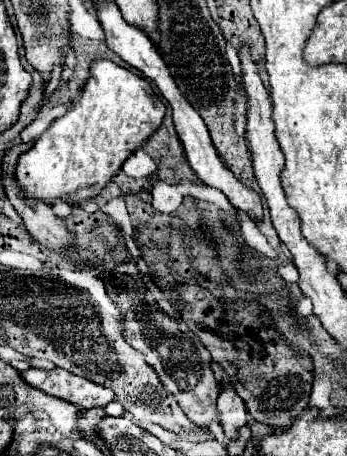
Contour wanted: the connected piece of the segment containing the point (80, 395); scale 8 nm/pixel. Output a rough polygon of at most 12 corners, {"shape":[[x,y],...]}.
{"shape":[[56,367],[20,373],[29,385],[75,404],[107,406],[113,390]]}

